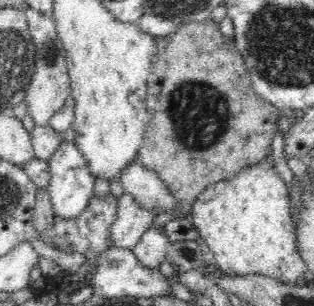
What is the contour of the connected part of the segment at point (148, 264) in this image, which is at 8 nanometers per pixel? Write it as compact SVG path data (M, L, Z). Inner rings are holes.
M153 226L144 233L133 252L142 268L158 270L160 264L166 259L168 244L168 238L164 236L163 229Z

